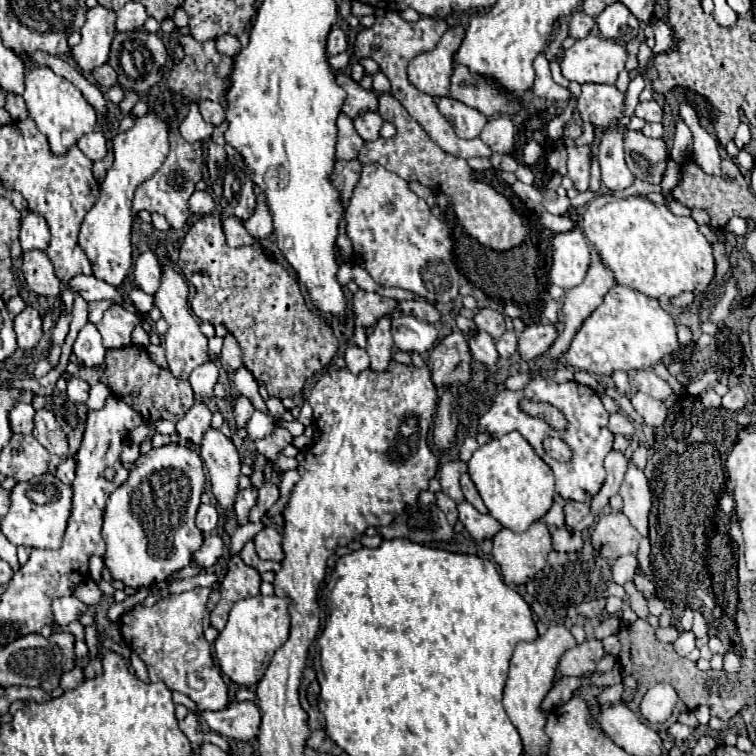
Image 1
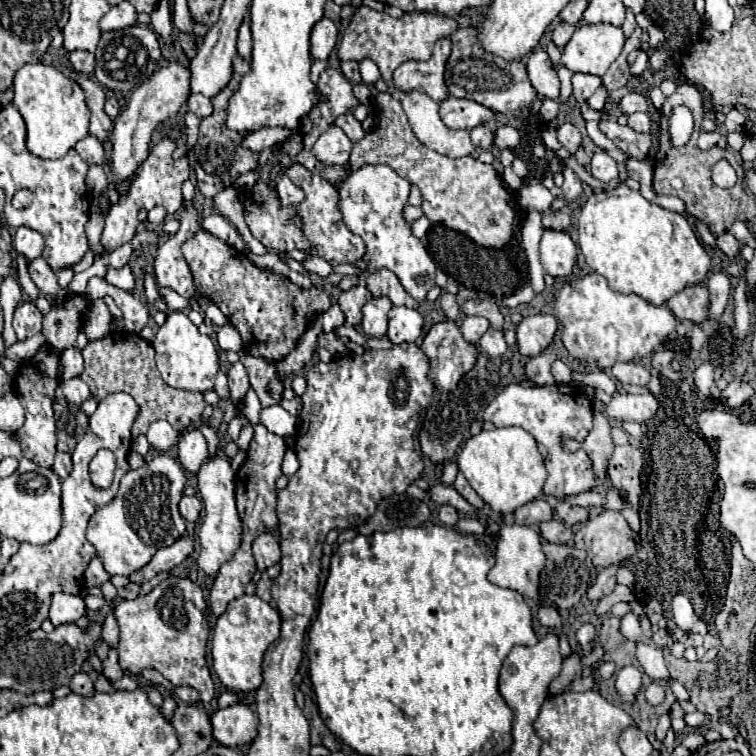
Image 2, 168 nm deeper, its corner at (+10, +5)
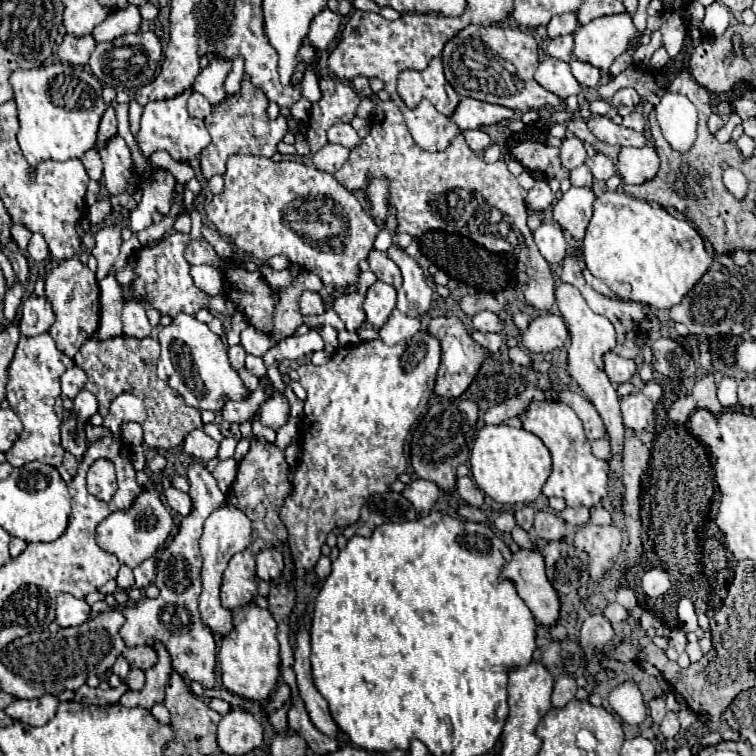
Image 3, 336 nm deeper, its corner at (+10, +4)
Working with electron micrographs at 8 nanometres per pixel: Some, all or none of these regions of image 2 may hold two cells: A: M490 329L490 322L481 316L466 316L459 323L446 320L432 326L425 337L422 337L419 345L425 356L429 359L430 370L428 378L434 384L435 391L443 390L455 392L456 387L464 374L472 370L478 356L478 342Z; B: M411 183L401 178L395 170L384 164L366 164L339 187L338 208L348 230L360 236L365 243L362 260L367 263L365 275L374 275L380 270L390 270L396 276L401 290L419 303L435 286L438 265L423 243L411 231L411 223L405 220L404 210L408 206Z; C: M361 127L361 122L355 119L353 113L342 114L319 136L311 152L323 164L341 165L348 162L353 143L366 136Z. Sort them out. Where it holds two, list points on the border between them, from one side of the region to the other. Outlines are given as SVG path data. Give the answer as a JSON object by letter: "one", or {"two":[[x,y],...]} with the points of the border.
{"A":{"two":[[459,323],[462,336],[476,346]]},"B":"one","C":{"two":[[334,123],[344,132],[354,142]]}}

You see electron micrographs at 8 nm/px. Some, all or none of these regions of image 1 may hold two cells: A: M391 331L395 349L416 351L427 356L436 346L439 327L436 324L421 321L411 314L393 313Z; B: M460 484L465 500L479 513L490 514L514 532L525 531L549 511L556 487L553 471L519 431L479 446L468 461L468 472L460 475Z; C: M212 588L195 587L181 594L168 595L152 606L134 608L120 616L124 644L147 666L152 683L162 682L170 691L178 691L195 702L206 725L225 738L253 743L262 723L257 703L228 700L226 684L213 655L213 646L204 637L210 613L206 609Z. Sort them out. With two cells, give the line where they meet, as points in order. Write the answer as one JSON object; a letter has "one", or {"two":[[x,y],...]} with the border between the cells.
{"A":"one","B":{"two":[[468,472],[468,476],[482,498],[488,513]]},"C":{"two":[[229,703],[219,710],[202,712]]}}

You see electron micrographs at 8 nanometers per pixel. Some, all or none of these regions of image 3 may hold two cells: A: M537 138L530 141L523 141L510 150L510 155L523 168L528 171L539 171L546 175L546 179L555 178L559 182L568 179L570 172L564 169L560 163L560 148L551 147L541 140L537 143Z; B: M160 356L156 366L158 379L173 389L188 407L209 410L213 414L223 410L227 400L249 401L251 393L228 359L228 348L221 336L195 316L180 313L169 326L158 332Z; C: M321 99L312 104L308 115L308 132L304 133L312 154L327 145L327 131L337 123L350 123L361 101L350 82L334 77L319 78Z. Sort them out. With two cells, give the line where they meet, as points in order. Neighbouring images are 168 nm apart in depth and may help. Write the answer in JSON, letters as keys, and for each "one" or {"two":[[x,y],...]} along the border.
{"A":"one","B":"one","C":"one"}

